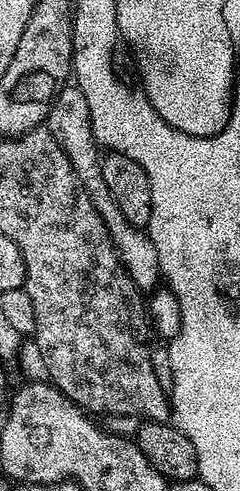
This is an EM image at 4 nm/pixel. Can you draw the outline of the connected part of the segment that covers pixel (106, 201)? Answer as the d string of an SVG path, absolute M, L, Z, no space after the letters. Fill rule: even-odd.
M68 84L61 88L61 92L55 97L47 113L45 128L54 136L57 144L61 144L61 152L69 156L73 172L77 172L89 200L93 200L93 208L97 208L109 232L111 243L115 245L117 256L128 276L135 282L135 287L141 292L154 291L161 282L157 248L146 229L129 224L129 220L125 220L121 208L117 208L117 200L113 200L113 196L109 196L109 188L105 188L103 158L101 147L95 140L93 120L89 116L89 100L85 100L85 92L81 92L78 84Z

